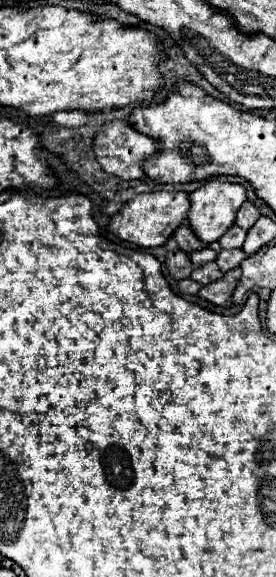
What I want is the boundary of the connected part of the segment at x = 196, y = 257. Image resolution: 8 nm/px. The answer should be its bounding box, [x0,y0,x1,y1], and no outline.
[190,247,216,267]

